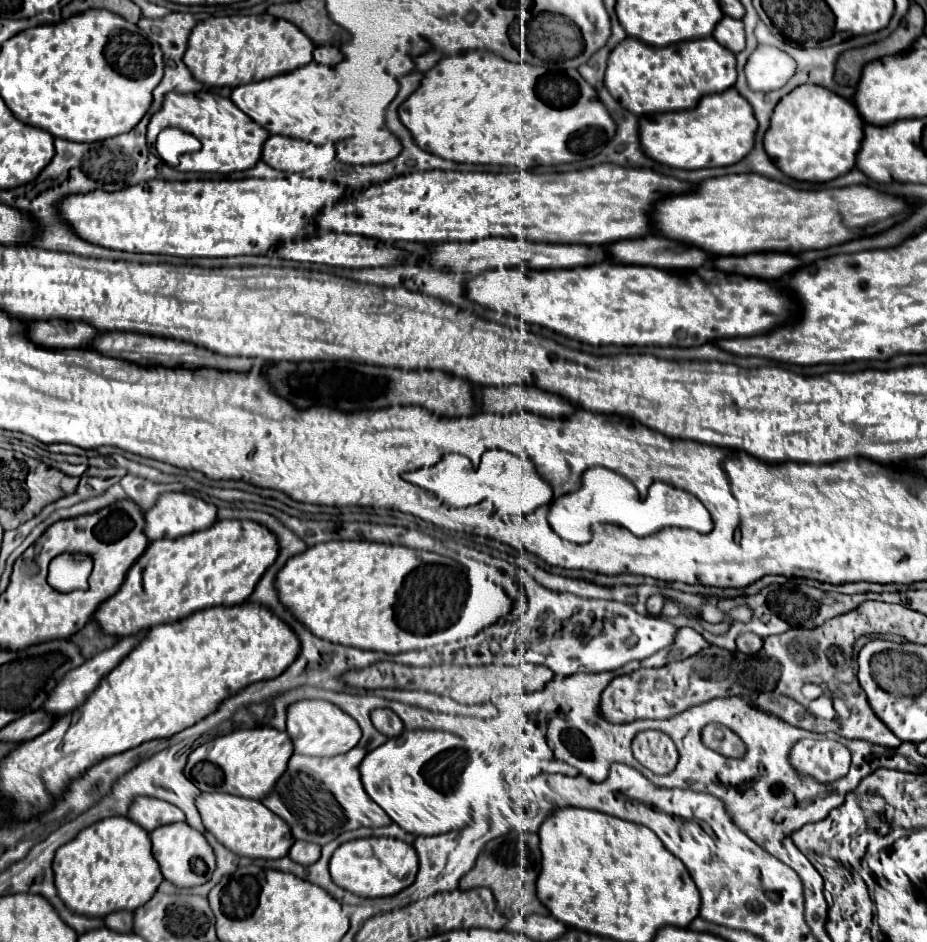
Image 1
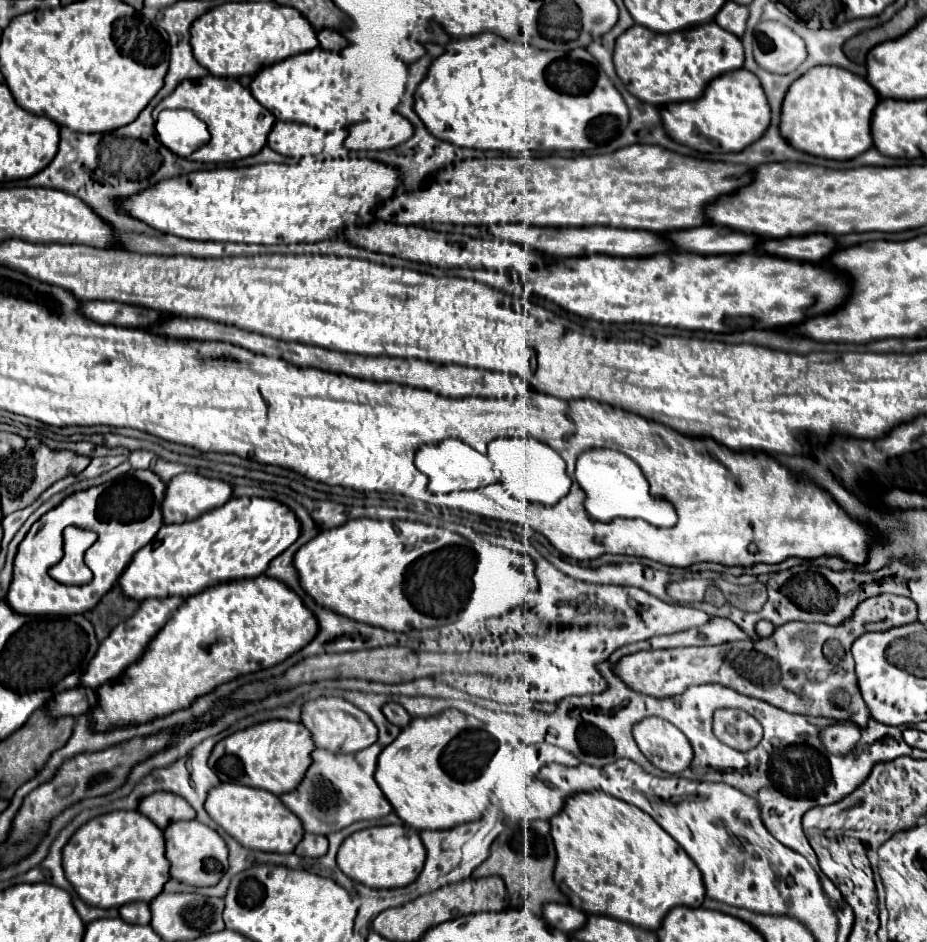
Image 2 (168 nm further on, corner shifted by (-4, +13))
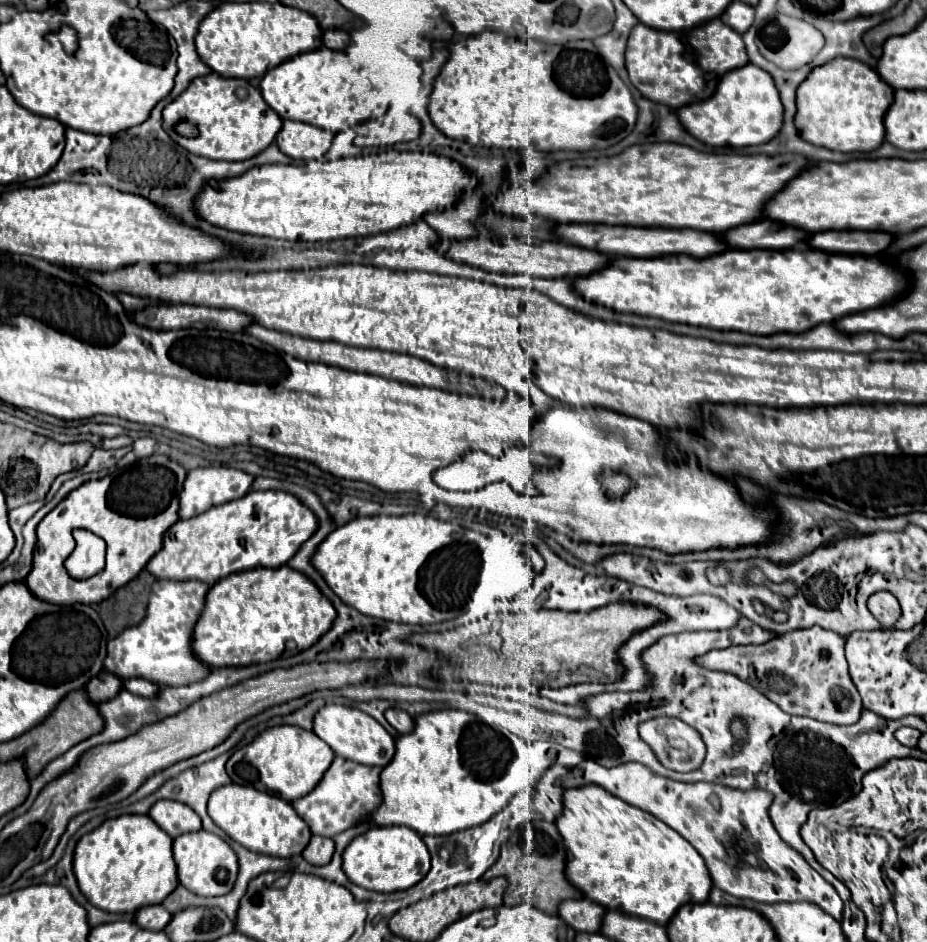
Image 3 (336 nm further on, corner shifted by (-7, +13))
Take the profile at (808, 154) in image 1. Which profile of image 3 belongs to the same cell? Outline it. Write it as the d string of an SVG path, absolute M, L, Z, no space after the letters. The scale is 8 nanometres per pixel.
M837 57L821 67L815 67L797 89L797 115L795 125L801 137L817 147L831 151L871 151L885 139L883 115L893 101L889 89L877 71L861 61Z

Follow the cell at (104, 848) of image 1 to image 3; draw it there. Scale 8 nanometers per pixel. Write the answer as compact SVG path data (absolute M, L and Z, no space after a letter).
M121 815L103 821L97 829L79 839L73 853L73 873L81 893L93 907L111 913L135 913L145 905L161 903L177 887L177 869L171 845L173 839L167 837L167 833L163 833L163 829L159 829L149 815Z

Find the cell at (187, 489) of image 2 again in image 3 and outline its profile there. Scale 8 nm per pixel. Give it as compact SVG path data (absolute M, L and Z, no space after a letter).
M205 467L187 473L179 495L179 519L191 519L207 509L243 497L253 477L229 467Z

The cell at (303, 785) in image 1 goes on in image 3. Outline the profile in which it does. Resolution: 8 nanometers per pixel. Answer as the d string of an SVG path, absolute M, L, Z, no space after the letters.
M335 757L331 767L325 771L323 779L317 787L293 801L295 811L307 821L313 835L335 837L337 833L353 827L365 815L373 815L377 805L381 805L381 789L379 789L379 773L381 767L359 765L355 761L347 761L343 757Z

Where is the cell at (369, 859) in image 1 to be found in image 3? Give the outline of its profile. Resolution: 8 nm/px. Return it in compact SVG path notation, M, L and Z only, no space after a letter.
M373 827L357 835L343 851L343 871L359 887L369 891L403 891L419 883L429 871L429 851L417 831L409 827Z

